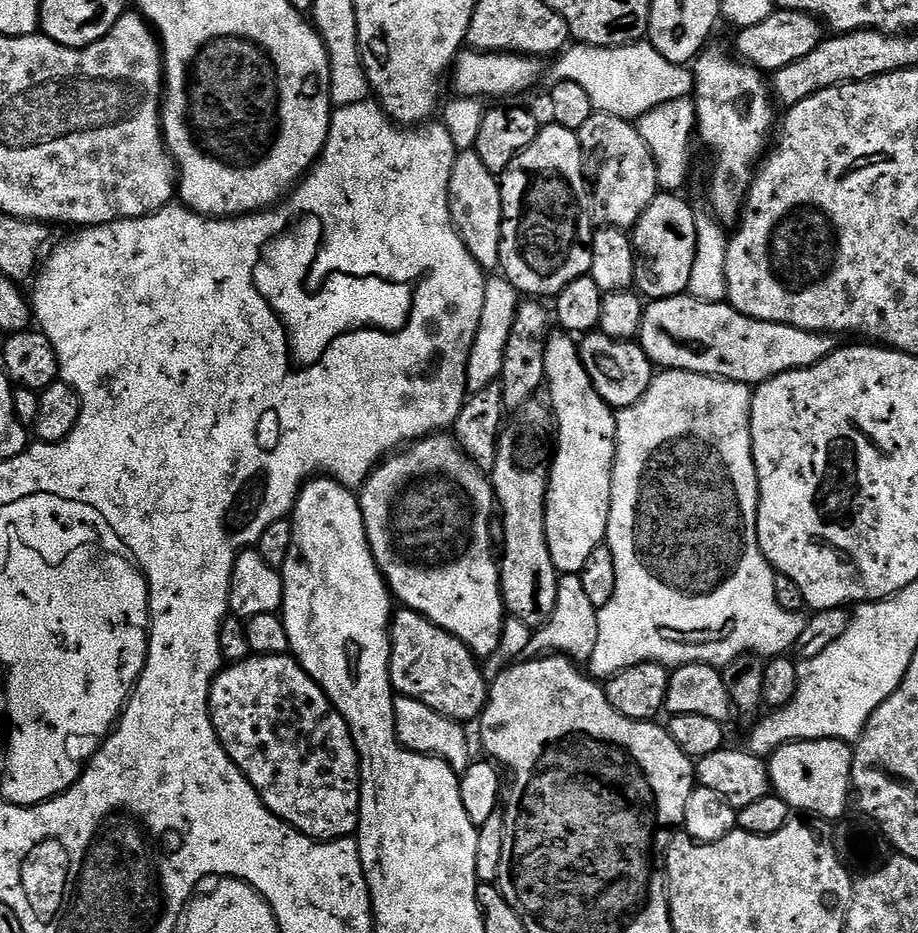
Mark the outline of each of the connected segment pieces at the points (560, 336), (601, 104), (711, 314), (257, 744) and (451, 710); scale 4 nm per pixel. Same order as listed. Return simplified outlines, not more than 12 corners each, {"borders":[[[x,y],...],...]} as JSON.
{"borders":[[[579,343],[544,345],[546,540],[574,575],[608,534],[616,412]],[[651,42],[559,53],[595,111],[636,122],[691,97],[693,73]],[[691,294],[645,307],[660,370],[765,384],[838,347]],[[291,655],[221,667],[208,709],[264,805],[360,825],[360,756]],[[406,607],[390,678],[457,722],[479,721],[490,684],[461,640]]]}

